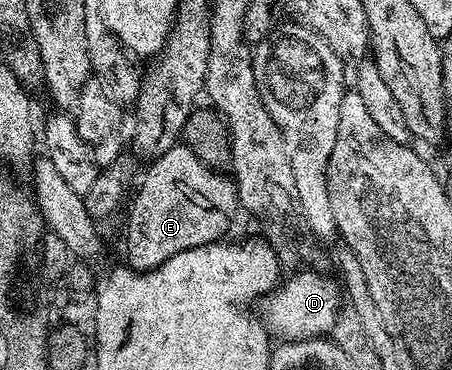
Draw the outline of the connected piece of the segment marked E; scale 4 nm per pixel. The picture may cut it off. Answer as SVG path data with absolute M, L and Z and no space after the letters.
M184 144L174 145L150 165L153 166L146 171L145 178L133 197L129 222L125 225L125 253L129 256L127 265L138 271L159 267L167 263L167 259L183 251L191 251L191 247L203 247L222 240L228 234L225 232L233 221L233 212L238 212L239 209L234 178L204 165Z

